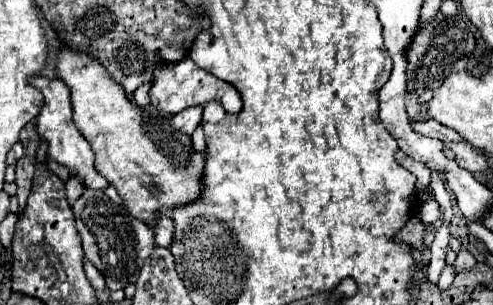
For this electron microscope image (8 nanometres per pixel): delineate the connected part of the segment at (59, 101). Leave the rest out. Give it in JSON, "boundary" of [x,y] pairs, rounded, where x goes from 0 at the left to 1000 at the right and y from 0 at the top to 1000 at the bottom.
{"boundary":[[[63,249],[59,269],[75,295],[83,295],[83,308],[87,308],[87,348],[83,348],[79,380],[75,380],[75,433],[99,472],[99,492],[95,492],[99,518],[136,544],[144,570],[156,570],[168,590],[168,610],[205,616],[205,623],[217,616],[221,597],[193,557],[193,505],[189,505],[181,466],[176,466],[176,452],[168,452],[168,439],[148,407],[140,289],[120,256],[99,262],[91,249]]]}

